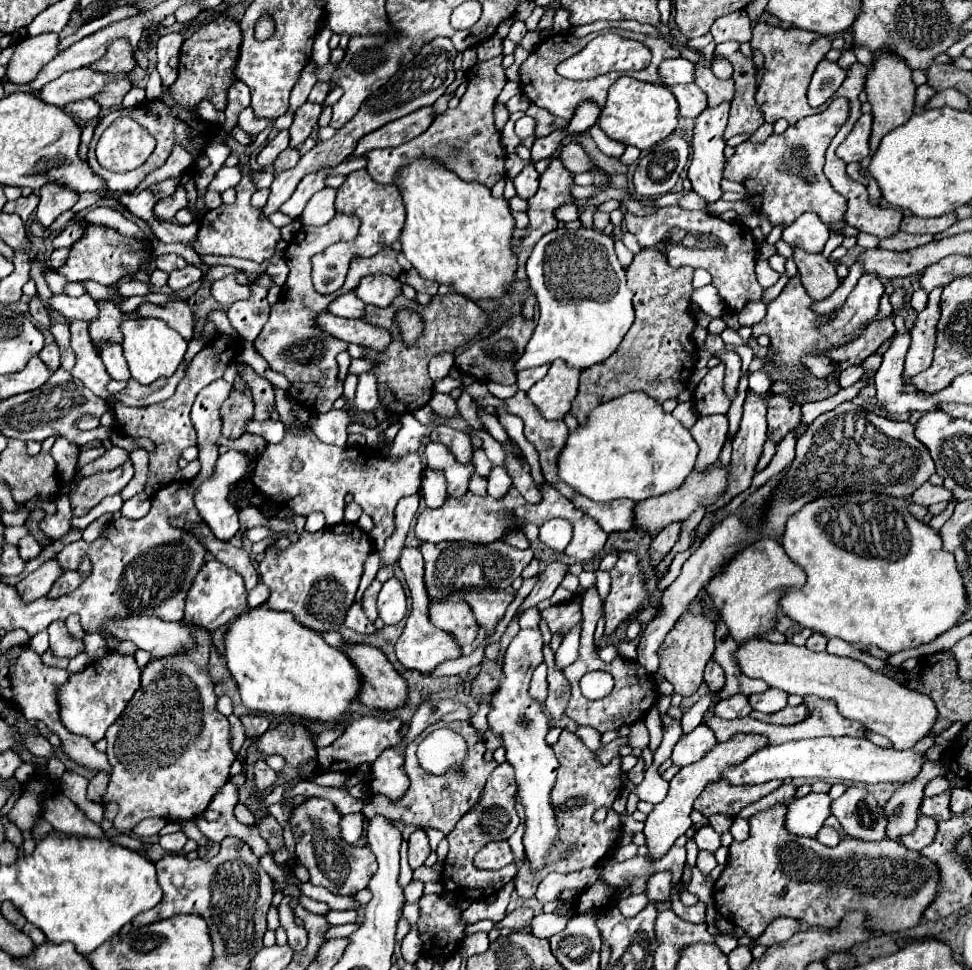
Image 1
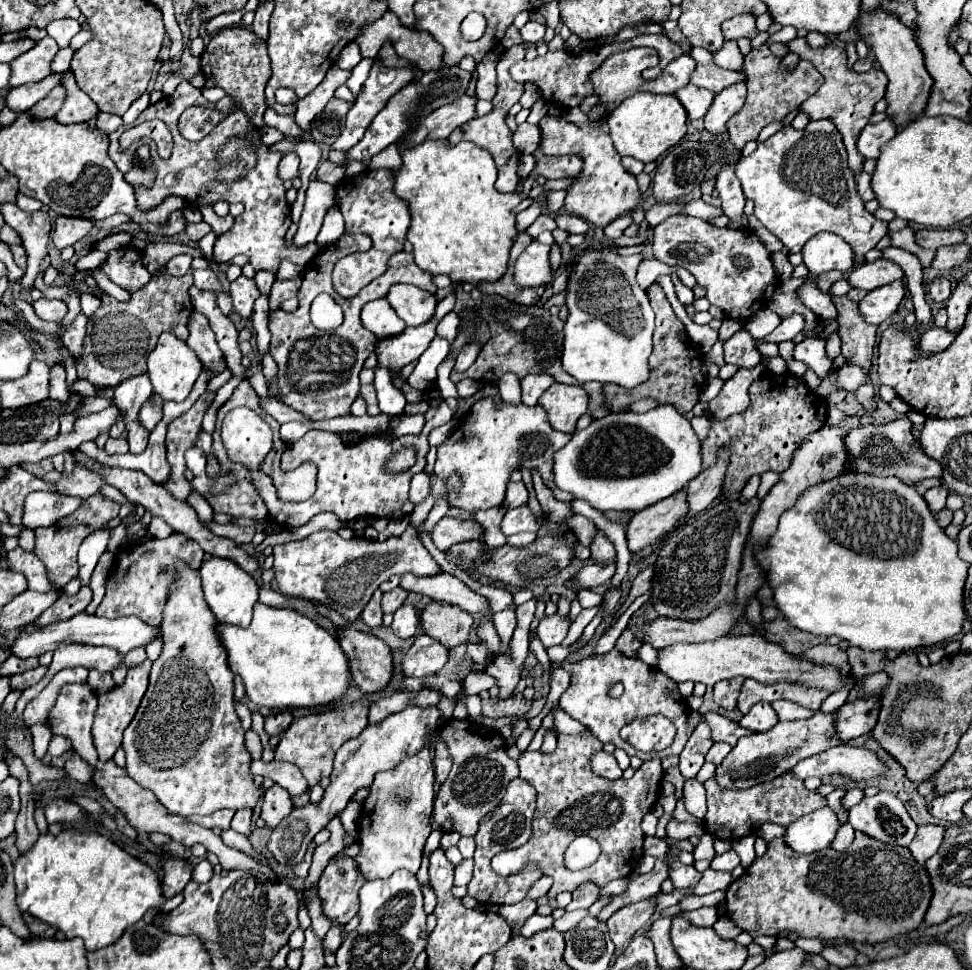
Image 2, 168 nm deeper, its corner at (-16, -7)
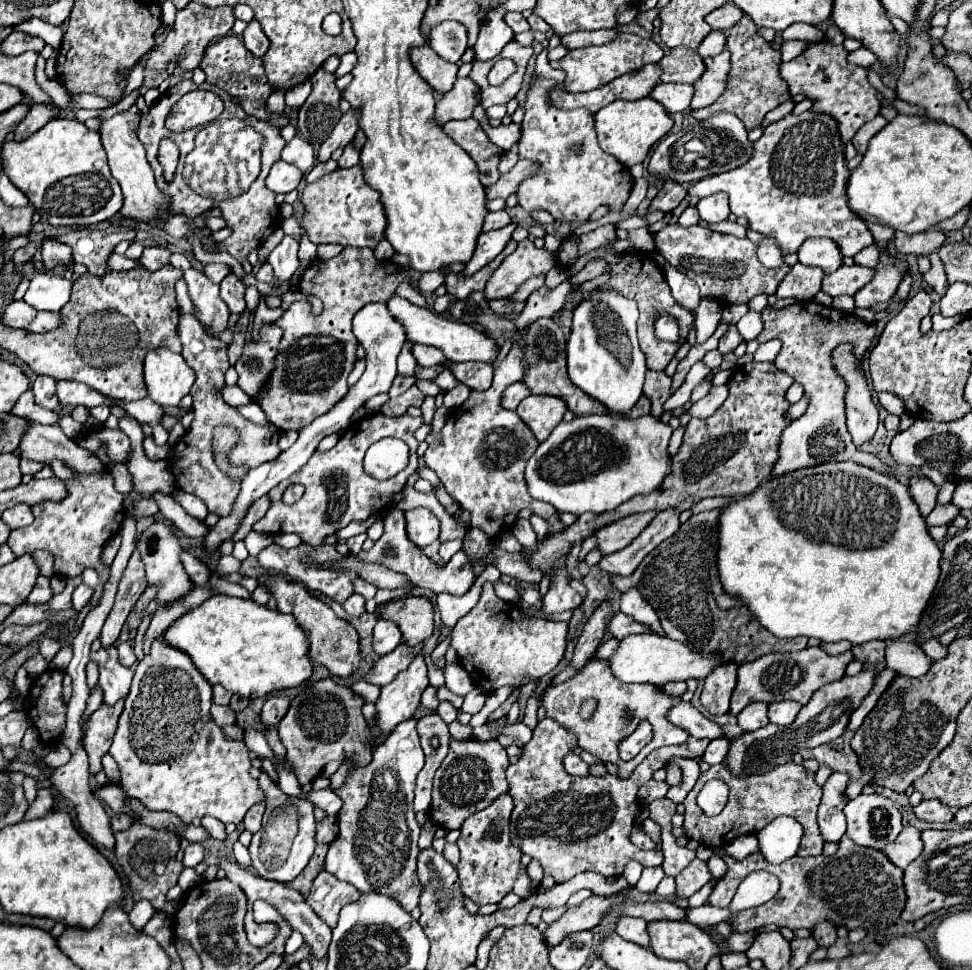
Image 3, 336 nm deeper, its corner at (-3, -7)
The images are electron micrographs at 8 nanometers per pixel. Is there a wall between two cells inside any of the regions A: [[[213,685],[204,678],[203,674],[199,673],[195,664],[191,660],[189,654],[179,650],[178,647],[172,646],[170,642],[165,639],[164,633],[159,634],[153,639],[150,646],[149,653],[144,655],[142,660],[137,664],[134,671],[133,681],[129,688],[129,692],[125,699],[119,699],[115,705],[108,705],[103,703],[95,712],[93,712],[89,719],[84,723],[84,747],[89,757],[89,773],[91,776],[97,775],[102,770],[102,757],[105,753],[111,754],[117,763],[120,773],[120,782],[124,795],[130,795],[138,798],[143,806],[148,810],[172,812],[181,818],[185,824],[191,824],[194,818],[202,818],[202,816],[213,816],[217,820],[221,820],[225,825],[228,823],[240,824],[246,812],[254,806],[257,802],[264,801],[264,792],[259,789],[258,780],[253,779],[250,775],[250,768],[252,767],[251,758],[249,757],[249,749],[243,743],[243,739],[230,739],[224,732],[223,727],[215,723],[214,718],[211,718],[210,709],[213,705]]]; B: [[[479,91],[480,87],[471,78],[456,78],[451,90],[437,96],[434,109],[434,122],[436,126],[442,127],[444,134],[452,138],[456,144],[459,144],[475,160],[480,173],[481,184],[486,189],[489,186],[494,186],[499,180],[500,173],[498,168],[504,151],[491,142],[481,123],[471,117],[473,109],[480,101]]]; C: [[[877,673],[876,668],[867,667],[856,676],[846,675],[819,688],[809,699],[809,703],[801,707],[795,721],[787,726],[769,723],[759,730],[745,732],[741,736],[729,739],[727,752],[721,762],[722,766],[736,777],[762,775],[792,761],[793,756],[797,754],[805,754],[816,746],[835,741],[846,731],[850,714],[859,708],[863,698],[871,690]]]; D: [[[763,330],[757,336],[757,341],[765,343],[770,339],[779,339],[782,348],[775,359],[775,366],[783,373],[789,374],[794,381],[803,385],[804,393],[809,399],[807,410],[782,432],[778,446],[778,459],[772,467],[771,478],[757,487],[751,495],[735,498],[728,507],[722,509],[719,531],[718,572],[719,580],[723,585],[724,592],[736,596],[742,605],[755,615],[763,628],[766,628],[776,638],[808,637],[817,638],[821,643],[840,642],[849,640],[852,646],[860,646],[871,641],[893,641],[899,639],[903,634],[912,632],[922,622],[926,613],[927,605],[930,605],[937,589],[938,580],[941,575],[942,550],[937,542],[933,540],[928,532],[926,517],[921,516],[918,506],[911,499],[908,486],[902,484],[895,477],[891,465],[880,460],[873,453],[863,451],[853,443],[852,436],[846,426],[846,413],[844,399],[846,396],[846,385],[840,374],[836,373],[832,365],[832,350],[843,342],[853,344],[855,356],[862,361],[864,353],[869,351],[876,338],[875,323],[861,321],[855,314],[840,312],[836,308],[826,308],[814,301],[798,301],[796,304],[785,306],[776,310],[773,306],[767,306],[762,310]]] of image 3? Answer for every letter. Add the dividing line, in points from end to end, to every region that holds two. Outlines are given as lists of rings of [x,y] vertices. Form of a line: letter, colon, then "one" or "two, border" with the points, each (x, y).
A: two, border (124, 699), (123, 708), (115, 726), (108, 752)
B: two, border (470, 117), (449, 120), (441, 126)
C: one
D: two, border (894, 476), (854, 461), (842, 460), (818, 463), (771, 478)

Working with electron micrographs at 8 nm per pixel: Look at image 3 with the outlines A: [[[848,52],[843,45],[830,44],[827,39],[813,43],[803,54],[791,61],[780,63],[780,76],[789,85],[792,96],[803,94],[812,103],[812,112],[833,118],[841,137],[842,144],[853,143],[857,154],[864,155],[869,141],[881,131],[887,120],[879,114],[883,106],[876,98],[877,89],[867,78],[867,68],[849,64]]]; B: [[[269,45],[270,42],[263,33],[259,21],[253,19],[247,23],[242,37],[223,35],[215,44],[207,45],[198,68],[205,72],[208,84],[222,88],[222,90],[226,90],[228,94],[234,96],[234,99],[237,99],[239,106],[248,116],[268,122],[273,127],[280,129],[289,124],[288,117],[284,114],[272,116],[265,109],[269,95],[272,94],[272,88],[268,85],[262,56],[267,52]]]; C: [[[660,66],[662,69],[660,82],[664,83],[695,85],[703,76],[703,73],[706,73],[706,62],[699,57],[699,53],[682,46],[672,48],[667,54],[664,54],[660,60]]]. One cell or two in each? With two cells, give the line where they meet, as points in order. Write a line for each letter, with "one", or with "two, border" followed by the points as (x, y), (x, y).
A: two, border (879, 114), (867, 121), (854, 134), (852, 140)
B: two, border (241, 37), (244, 45), (261, 58)
C: one

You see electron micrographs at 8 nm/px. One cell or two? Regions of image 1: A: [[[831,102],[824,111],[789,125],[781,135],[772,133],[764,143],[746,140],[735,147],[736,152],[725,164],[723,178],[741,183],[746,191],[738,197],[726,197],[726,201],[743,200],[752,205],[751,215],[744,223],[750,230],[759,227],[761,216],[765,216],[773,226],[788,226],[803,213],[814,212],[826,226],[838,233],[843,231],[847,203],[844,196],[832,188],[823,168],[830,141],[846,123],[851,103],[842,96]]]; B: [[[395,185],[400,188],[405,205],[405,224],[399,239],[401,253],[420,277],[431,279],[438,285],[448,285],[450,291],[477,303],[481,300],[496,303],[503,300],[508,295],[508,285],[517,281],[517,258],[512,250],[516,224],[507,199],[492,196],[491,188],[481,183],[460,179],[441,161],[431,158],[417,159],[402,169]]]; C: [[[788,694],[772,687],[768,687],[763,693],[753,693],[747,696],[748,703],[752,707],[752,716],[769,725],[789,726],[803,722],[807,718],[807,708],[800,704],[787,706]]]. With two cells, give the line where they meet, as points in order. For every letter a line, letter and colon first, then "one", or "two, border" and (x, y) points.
A: one
B: one
C: two, border (787, 706), (771, 713), (758, 711), (754, 713)

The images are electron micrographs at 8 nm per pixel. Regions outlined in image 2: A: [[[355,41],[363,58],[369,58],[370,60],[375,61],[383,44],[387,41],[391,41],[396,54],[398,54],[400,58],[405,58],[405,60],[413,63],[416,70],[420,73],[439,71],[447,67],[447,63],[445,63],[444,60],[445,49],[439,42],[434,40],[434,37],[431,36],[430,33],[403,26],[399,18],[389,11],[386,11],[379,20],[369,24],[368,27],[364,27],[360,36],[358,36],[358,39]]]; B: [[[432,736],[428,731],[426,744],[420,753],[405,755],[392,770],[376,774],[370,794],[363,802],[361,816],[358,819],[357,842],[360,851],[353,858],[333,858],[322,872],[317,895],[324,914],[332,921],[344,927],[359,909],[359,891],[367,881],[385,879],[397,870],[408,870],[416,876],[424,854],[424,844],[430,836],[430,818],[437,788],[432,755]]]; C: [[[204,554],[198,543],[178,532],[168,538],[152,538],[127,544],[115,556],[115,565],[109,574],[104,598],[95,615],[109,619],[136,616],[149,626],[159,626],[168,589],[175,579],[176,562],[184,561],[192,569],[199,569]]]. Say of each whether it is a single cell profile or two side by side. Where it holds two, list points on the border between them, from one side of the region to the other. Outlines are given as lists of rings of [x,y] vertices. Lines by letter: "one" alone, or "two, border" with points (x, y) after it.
A: one
B: two, border (354, 859), (356, 870), (367, 880)
C: one

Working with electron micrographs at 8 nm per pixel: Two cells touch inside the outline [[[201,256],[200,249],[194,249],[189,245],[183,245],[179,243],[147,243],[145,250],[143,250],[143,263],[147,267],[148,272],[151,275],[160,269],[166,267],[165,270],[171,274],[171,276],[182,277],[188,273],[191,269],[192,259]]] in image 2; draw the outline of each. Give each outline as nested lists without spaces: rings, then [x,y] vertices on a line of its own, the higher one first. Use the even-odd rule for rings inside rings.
[[[147,243],[145,250],[143,250],[143,263],[147,267],[151,275],[160,269],[164,268],[165,264],[169,262],[169,258],[174,255],[187,253],[192,255],[193,258],[201,256],[200,249],[194,249],[189,245],[179,243]]]
[[[187,253],[174,255],[174,257],[169,258],[169,262],[165,264],[165,270],[169,272],[171,276],[182,277],[191,269],[192,259],[192,255]]]

